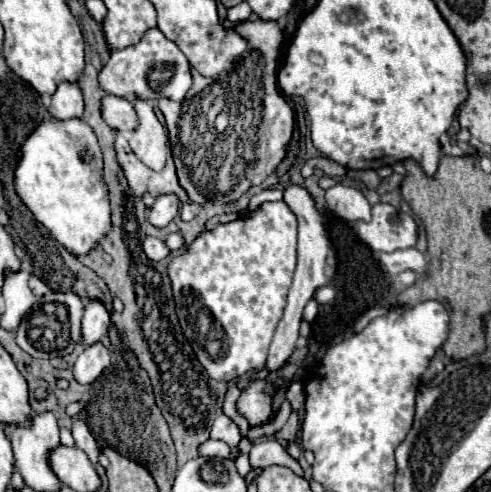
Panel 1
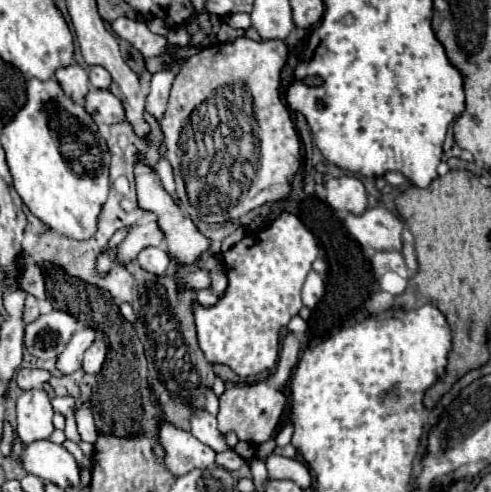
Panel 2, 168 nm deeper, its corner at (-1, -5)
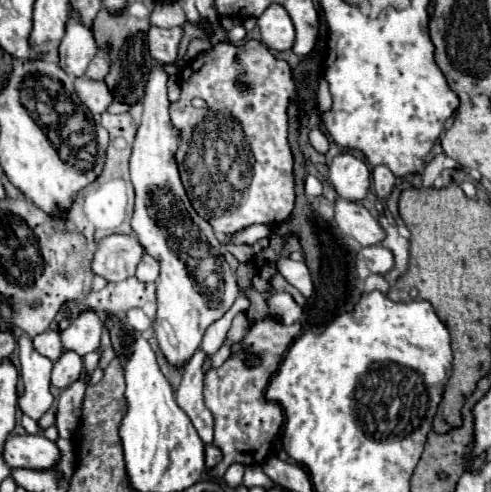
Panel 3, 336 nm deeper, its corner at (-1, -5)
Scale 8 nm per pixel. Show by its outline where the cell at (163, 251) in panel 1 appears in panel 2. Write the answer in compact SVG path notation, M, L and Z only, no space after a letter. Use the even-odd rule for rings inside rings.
M146 247L146 249L142 249L142 253L138 253L136 261L138 261L138 265L140 265L144 271L154 273L154 275L160 275L160 273L166 271L166 267L168 267L168 263L170 263L170 257L168 257L168 253L166 253L164 249L160 249L160 247Z

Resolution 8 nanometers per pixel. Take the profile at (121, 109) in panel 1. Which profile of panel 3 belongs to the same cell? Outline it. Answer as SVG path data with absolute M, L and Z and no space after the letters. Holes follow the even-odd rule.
M78 77L76 79L76 93L80 101L94 113L102 115L110 103L114 101L110 89L106 89L104 81L90 81L88 77Z

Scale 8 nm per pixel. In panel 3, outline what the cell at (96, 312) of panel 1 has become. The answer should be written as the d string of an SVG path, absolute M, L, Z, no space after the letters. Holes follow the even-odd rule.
M64 351L62 357L52 367L52 385L54 387L68 387L74 383L82 373L82 357L74 351Z

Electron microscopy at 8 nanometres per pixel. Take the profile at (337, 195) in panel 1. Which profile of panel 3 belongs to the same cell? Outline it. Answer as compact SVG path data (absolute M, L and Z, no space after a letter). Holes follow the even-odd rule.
M342 153L332 161L328 179L336 195L346 201L362 201L370 189L370 171L366 163L352 153Z

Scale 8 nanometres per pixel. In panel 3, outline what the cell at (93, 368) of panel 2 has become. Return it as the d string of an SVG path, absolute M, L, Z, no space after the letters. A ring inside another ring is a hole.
M82 311L78 319L74 319L62 331L62 345L66 349L76 351L78 355L86 355L100 349L102 321L94 311Z

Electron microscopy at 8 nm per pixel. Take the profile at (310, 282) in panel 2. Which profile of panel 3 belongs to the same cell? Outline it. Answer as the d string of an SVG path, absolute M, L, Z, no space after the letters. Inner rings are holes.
M292 259L280 261L280 273L288 279L290 285L294 285L306 299L310 299L314 295L314 281L312 281L312 273L308 269L306 263L298 263Z

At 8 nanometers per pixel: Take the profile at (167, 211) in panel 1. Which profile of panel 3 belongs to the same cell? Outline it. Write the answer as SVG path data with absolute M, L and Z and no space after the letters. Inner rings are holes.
M110 235L102 239L90 271L96 275L102 275L108 281L122 281L126 277L132 277L136 271L138 261L146 249L142 249L138 237L132 235Z

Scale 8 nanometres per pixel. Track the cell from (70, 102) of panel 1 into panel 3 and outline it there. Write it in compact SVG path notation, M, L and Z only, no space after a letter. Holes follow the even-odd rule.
M70 11L70 19L66 25L66 35L58 47L58 65L72 77L82 77L86 73L88 63L98 53L94 33L88 27L82 27L76 21L76 13Z

